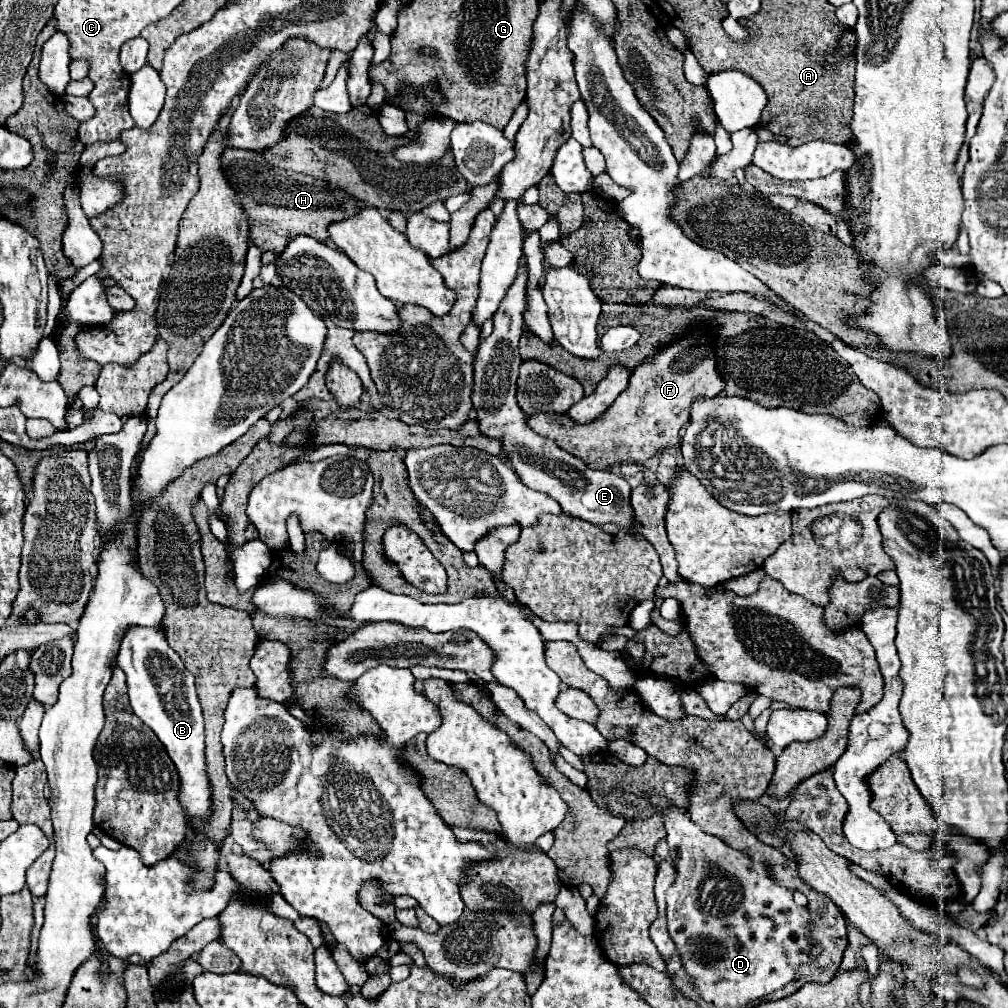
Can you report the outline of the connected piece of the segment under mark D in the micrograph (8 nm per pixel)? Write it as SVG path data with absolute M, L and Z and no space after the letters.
M677 807L665 813L665 831L677 869L677 879L667 891L667 927L681 953L685 971L693 977L701 997L719 1007L743 1007L749 1001L785 987L793 979L797 967L805 963L805 953L809 949L809 911L805 895L777 885L765 865L749 861L745 853L737 853L717 837L701 833Z

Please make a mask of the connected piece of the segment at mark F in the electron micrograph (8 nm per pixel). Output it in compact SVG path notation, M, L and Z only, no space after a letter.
M695 329L689 337L657 353L653 361L639 365L629 377L629 387L597 421L577 425L567 415L537 413L527 417L529 427L579 457L591 469L609 469L617 461L647 461L679 443L679 429L689 421L695 399L711 399L723 391L721 375L713 365L713 339L707 333Z

